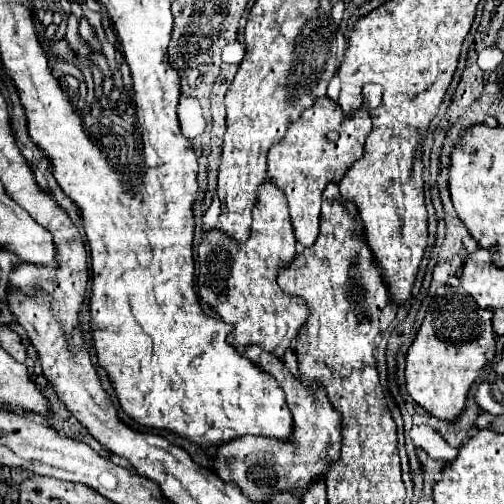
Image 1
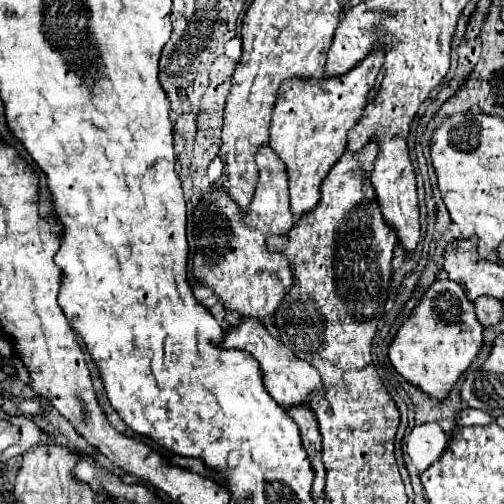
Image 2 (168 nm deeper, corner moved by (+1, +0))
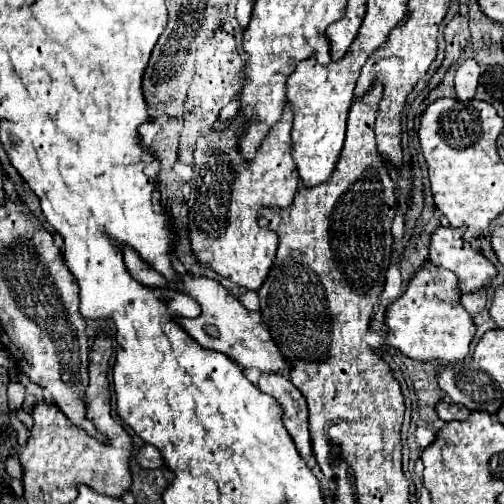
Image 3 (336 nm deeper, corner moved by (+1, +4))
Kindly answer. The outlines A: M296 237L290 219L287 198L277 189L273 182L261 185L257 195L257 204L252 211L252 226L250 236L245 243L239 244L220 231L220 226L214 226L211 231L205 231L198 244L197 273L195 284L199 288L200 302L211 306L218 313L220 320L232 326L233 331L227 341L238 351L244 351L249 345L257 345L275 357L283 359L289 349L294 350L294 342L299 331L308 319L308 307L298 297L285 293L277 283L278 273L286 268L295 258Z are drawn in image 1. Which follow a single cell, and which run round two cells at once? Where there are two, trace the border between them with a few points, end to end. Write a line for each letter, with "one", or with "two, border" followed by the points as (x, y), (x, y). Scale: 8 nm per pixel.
A: one

